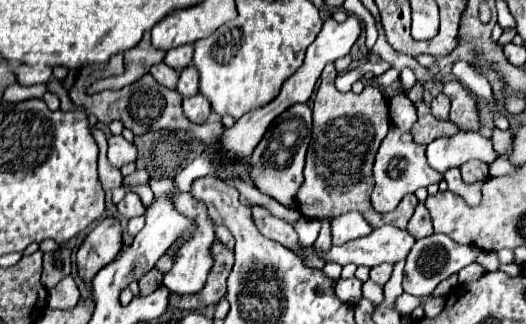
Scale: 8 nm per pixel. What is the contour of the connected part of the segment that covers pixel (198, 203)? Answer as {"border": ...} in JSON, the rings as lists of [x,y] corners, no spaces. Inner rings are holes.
{"border":[[[178,194],[176,196],[176,210],[180,214],[184,214],[186,218],[192,218],[194,220],[194,232],[182,242],[182,246],[176,250],[174,254],[174,264],[172,268],[164,274],[164,286],[170,290],[170,292],[176,292],[176,294],[184,294],[184,296],[192,296],[192,294],[198,294],[204,284],[206,284],[206,276],[214,264],[214,258],[210,254],[210,248],[212,244],[216,242],[216,234],[214,234],[214,224],[210,222],[208,218],[208,212],[206,212],[206,206],[202,200],[196,200],[192,194]]]}

